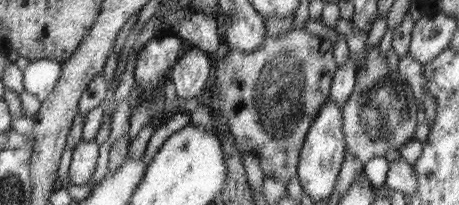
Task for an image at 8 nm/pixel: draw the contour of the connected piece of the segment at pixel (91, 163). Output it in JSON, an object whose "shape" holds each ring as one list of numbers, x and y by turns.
{"shape":[[83,139,74,147,69,172,69,181,73,185,90,183,97,167,99,148,95,140,85,142]]}

